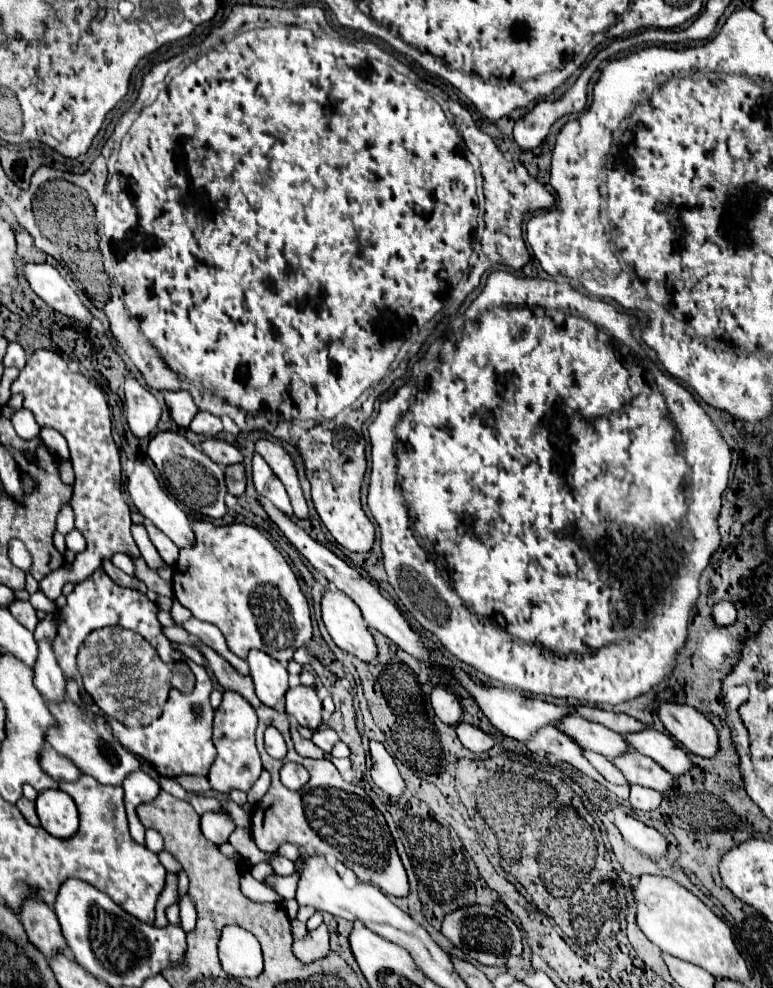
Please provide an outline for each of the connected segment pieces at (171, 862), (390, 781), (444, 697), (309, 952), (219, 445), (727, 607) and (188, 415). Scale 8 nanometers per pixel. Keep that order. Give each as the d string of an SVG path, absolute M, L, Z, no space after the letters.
M163 850L161 854L159 854L159 862L165 866L165 870L167 872L171 872L171 874L177 874L179 870L181 870L181 866L179 866L179 862L167 852L167 850Z
M371 742L371 760L371 778L375 786L387 792L389 796L401 796L405 790L405 780L401 778L393 756L385 750L381 742Z
M435 686L431 690L431 706L433 706L437 718L445 724L455 726L459 720L463 720L463 710L461 710L461 704L459 704L455 692L445 686Z
M321 924L317 930L311 930L303 940L293 942L293 954L303 962L309 964L313 960L321 960L329 954L329 934L327 926Z
M217 438L203 440L203 442L201 442L201 448L203 448L203 452L205 452L213 462L217 462L217 464L229 466L229 464L235 464L235 462L243 462L243 454L241 454L235 446L227 444L227 442L223 442L223 440L217 440Z
M721 600L713 606L713 618L717 624L721 626L731 626L737 620L737 610L733 608L733 604L727 600Z
M181 390L181 392L165 392L165 402L167 402L169 410L171 410L171 418L173 418L179 426L183 426L183 428L187 428L187 426L191 424L193 416L195 416L197 410L199 410L199 408L195 406L191 394L185 392L185 390Z

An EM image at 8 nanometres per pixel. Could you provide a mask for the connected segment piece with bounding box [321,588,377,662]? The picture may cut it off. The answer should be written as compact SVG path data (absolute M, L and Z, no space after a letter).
M327 588L321 598L321 618L333 642L363 662L377 658L373 636L357 604L341 590Z

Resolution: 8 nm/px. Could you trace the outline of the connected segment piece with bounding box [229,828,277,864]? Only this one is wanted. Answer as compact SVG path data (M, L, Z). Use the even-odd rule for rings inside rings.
M237 828L231 836L229 842L235 846L235 850L249 862L249 864L259 864L259 862L269 862L273 856L277 854L269 854L269 852L261 852L257 848L257 844L253 842L251 830L249 828Z

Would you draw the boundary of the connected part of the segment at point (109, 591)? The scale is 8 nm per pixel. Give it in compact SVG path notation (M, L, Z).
M103 568L93 572L93 576L89 576L87 580L75 584L75 590L67 596L65 608L59 610L61 620L57 620L57 638L53 640L53 652L55 652L55 658L57 658L65 678L73 678L81 688L81 676L75 666L77 650L91 630L103 628L103 626L123 626L133 632L139 632L149 644L153 644L153 648L159 652L159 656L165 662L185 660L183 654L179 650L175 650L171 646L169 638L163 634L163 630L161 630L163 626L157 620L157 612L159 612L159 606L155 602L151 602L143 592L137 592L133 588L119 588L117 584L113 584L113 580L109 580L109 576L105 576Z

